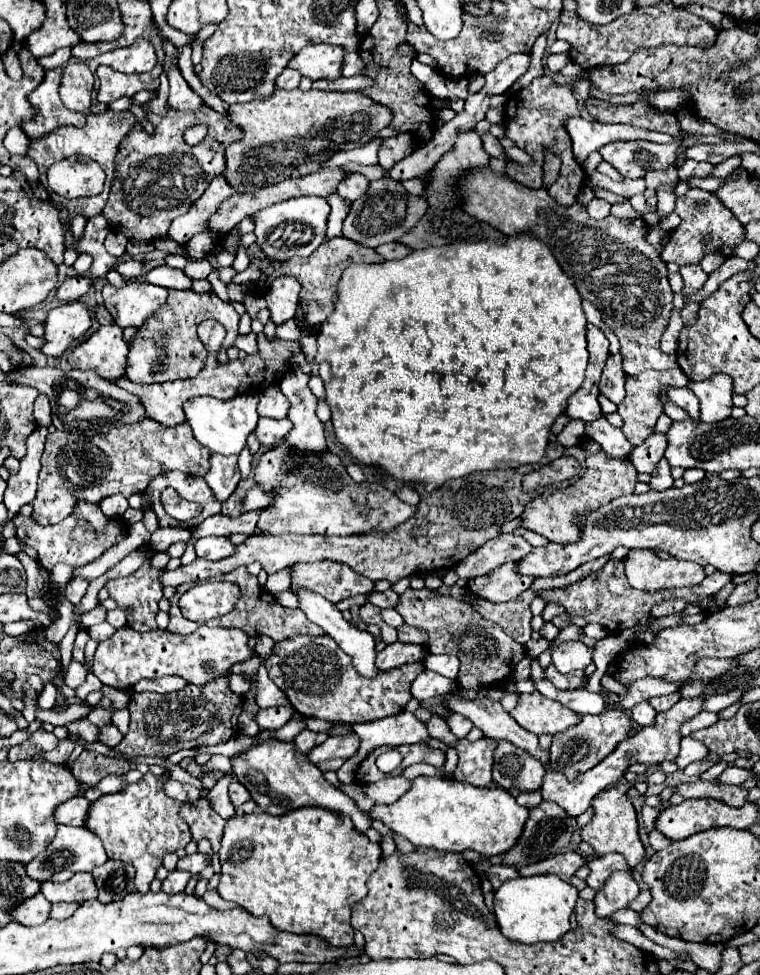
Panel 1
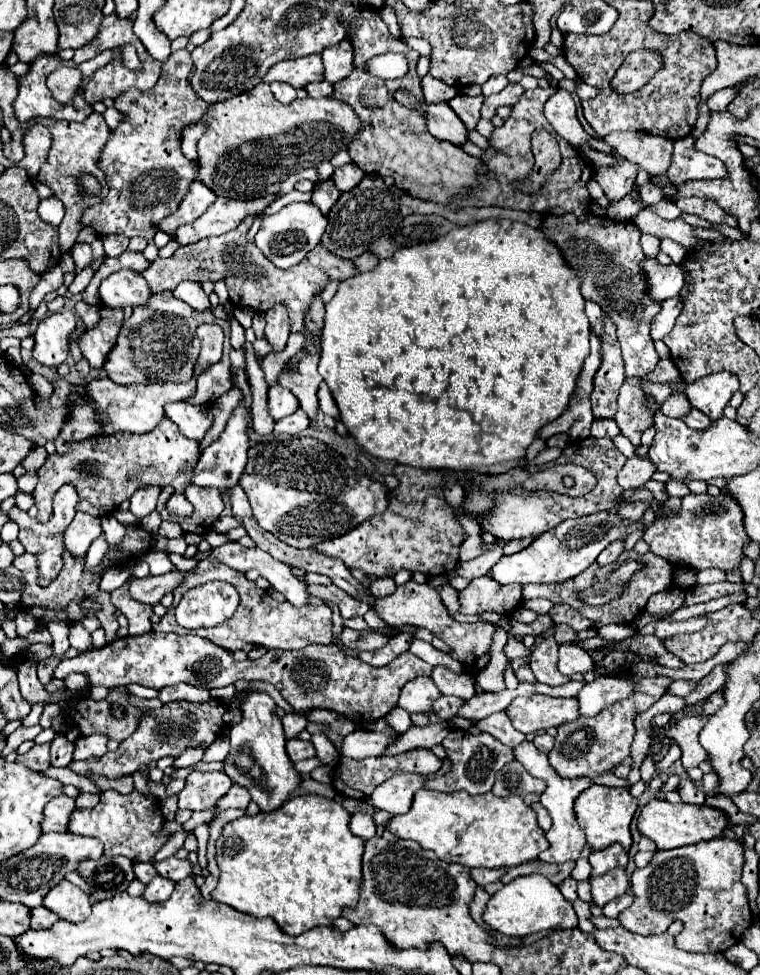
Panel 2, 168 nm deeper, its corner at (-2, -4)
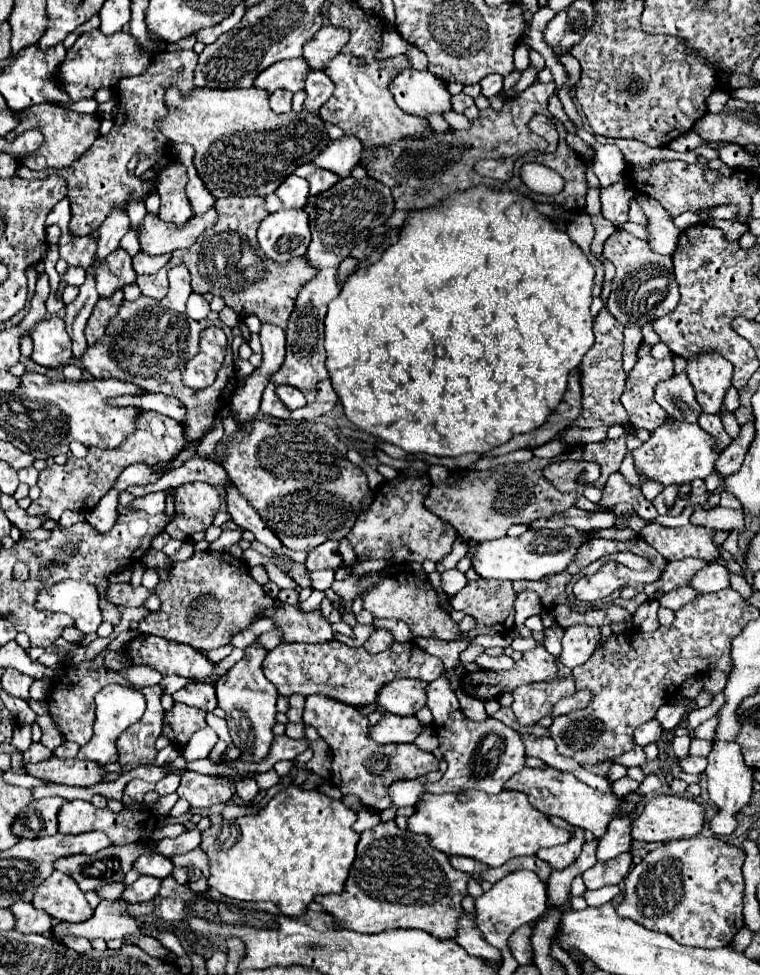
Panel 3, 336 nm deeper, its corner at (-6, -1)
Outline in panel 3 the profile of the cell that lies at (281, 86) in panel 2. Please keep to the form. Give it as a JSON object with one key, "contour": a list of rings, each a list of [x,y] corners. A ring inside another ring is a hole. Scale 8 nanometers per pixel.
{"contour":[[[275,91],[271,97],[269,97],[269,103],[271,103],[271,109],[275,113],[289,113],[291,111],[291,101],[293,101],[293,93],[291,91]]]}

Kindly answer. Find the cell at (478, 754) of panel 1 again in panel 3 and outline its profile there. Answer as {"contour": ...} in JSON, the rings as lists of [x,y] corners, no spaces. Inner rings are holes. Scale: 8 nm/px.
{"contour":[[[439,677],[427,685],[427,707],[431,709],[433,715],[433,727],[439,739],[439,749],[449,765],[441,781],[425,785],[427,791],[447,793],[477,789],[485,793],[501,793],[505,781],[523,769],[525,745],[519,733],[497,719],[485,719],[483,723],[467,719],[460,709],[455,691],[449,689],[445,677]]]}

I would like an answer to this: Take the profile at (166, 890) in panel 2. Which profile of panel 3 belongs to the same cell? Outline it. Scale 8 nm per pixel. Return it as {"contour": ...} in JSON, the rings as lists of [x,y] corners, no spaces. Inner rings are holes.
{"contour":[[[141,875],[135,883],[127,885],[121,899],[135,905],[135,903],[145,903],[145,901],[151,901],[157,891],[159,891],[159,885],[161,885],[161,879],[157,877],[147,877],[147,875]]]}

